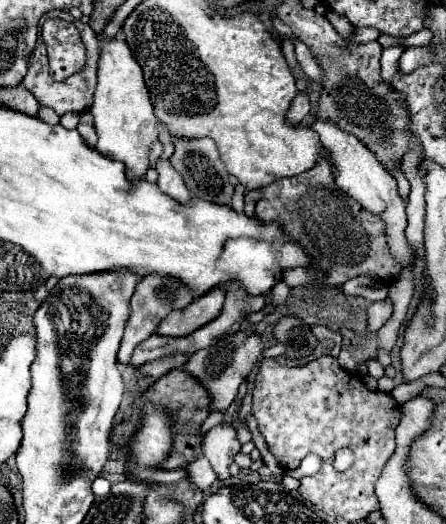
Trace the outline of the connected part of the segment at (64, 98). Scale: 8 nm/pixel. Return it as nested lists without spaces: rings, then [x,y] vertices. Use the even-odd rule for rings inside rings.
[[[78,22],[78,28],[80,28],[80,34],[82,34],[82,42],[86,48],[86,65],[84,68],[62,80],[62,82],[56,82],[52,80],[50,72],[48,72],[48,56],[46,56],[46,46],[44,42],[38,38],[38,44],[36,48],[32,50],[32,54],[28,56],[28,72],[22,80],[24,88],[30,90],[34,94],[34,98],[42,104],[42,106],[48,106],[52,110],[56,110],[56,114],[66,114],[66,112],[82,112],[84,108],[90,108],[92,106],[92,96],[94,96],[94,88],[96,88],[97,83],[97,68],[98,60],[100,55],[100,49],[98,46],[98,38],[94,34],[94,30],[84,24],[84,22]]]

